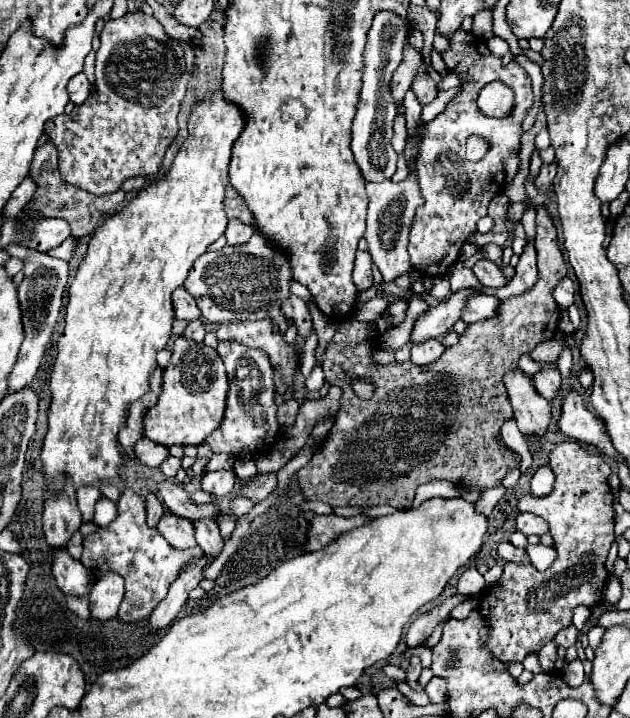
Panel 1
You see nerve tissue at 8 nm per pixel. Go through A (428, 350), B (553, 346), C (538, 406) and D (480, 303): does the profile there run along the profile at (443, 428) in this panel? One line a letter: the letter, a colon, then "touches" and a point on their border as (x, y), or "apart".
A: touches (430, 363)
B: touches (540, 343)
C: touches (506, 389)
D: touches (487, 318)

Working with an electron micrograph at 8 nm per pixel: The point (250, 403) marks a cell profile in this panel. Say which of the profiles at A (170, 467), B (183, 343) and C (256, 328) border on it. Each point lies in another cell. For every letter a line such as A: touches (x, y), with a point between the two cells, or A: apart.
A: apart
B: touches (226, 393)
C: touches (252, 347)

